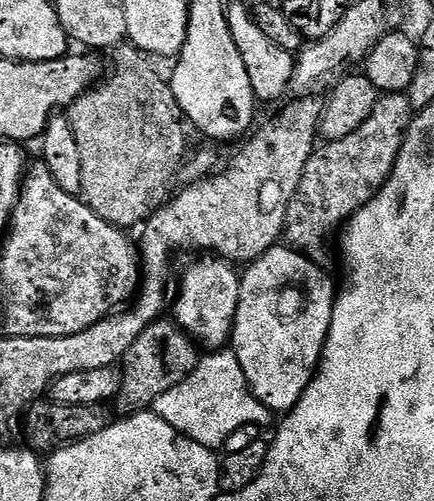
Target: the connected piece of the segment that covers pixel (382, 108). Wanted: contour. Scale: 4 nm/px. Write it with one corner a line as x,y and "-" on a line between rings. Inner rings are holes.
406,93
380,96
361,128
343,140
324,141
309,156
305,176
287,209
283,238
292,250
299,250
314,262
326,263
327,241
389,180
401,152
413,111

